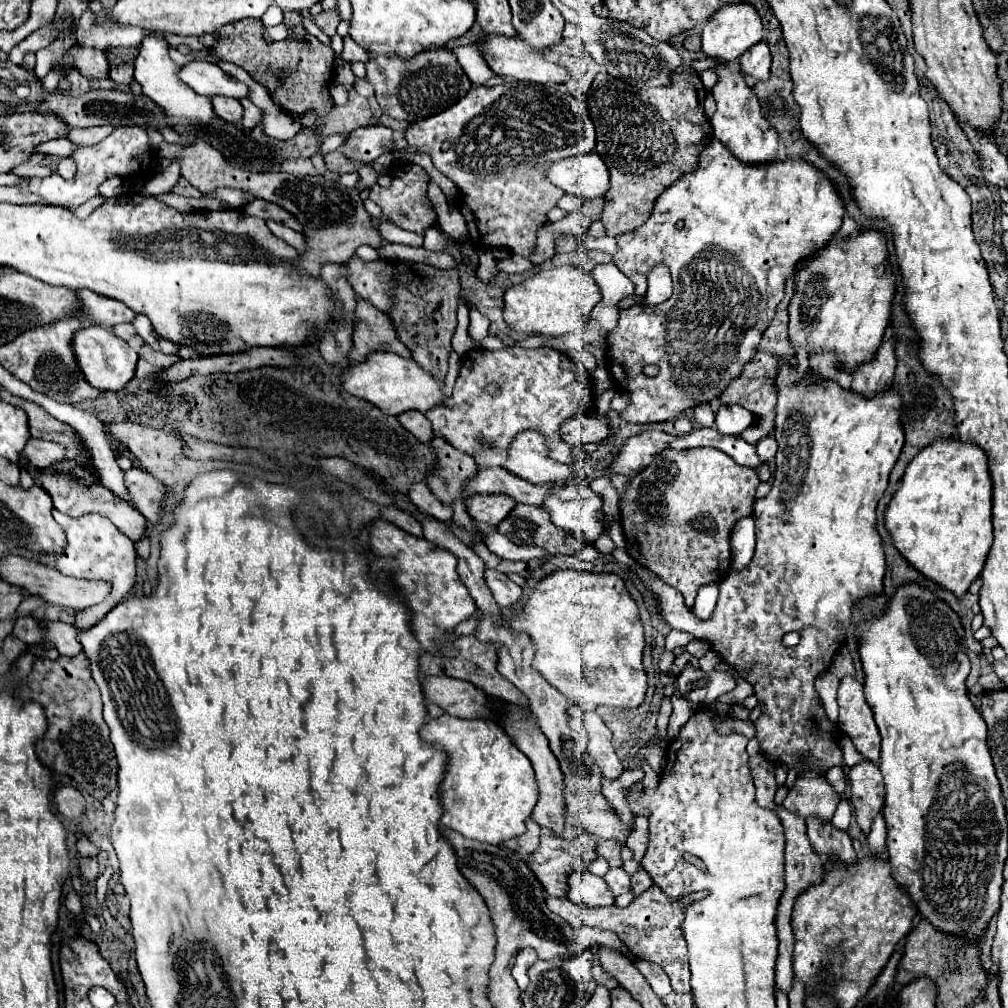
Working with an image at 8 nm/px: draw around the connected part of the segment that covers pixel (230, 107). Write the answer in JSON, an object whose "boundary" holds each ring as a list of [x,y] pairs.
{"boundary":[[[211,99],[213,105],[215,105],[215,113],[227,121],[227,123],[233,123],[237,125],[243,117],[243,107],[237,99]]]}

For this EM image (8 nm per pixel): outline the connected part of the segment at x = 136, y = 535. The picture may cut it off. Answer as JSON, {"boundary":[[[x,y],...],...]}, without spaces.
{"boundary":[[[37,471],[37,481],[41,483],[41,487],[53,497],[53,507],[69,517],[81,517],[85,513],[101,513],[101,515],[107,515],[115,525],[117,529],[121,529],[133,543],[141,541],[149,529],[149,523],[147,519],[129,503],[121,501],[119,497],[115,497],[109,489],[105,489],[103,485],[91,485],[91,487],[85,487],[81,485],[77,479],[71,479],[71,477],[63,477],[59,473],[43,473],[43,471]]]}

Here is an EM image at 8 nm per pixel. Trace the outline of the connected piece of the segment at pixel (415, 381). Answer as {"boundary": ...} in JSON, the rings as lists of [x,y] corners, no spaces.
{"boundary":[[[371,353],[363,363],[355,363],[341,373],[341,385],[353,397],[365,399],[375,407],[379,407],[385,415],[395,415],[395,417],[411,409],[425,413],[433,405],[443,403],[445,399],[441,393],[443,383],[431,379],[431,375],[421,367],[417,367],[413,359],[407,361],[395,353]]]}

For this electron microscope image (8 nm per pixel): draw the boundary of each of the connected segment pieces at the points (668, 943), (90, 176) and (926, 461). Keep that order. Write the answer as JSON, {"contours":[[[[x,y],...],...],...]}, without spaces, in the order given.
{"contours":[[[[651,885],[645,893],[635,897],[625,909],[619,909],[615,905],[611,907],[585,907],[577,905],[571,899],[555,899],[547,897],[545,901],[549,909],[563,917],[571,927],[589,925],[597,929],[609,929],[615,931],[617,937],[629,947],[635,959],[645,959],[651,963],[657,963],[671,979],[673,991],[689,993],[689,963],[687,963],[687,943],[681,935],[681,919],[685,917],[685,899],[669,899],[661,887]]],[[[117,127],[107,139],[99,141],[91,147],[79,147],[71,159],[77,163],[77,175],[69,181],[65,181],[59,175],[51,175],[45,179],[33,177],[25,185],[21,185],[23,191],[37,193],[45,199],[47,205],[61,205],[69,209],[77,209],[87,199],[97,195],[99,185],[109,177],[133,177],[133,175],[145,175],[151,171],[151,147],[149,137],[141,127]]],[[[945,439],[945,443],[933,443],[933,447],[925,447],[925,451],[921,451],[917,459],[909,463],[901,479],[901,487],[885,511],[885,529],[893,539],[893,547],[915,571],[961,599],[969,585],[979,577],[981,567],[985,565],[985,555],[993,543],[989,515],[991,483],[989,473],[985,471],[985,453],[979,447],[973,447],[973,443]]]]}

